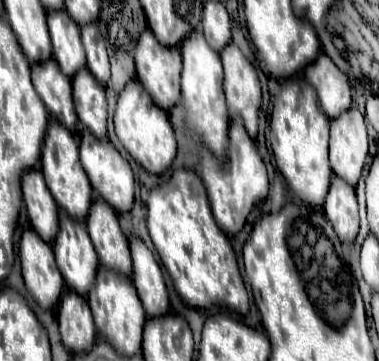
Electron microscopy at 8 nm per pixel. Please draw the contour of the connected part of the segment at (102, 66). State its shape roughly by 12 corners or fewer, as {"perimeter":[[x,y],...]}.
{"perimeter":[[97,24],[81,26],[87,68],[105,86],[109,82],[107,42]]}

